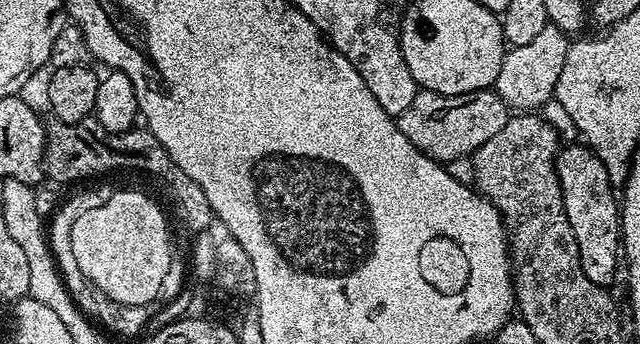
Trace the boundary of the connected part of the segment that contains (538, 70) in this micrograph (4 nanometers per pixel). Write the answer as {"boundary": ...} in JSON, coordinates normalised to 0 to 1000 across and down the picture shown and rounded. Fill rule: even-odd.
{"boundary":[[[858,64],[850,90],[827,128],[800,137],[786,163],[772,262],[805,320],[839,320],[866,282],[870,230],[883,186],[883,151],[889,131],[888,102]]]}

